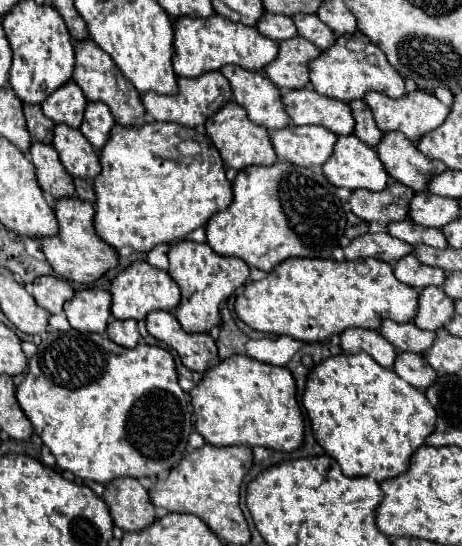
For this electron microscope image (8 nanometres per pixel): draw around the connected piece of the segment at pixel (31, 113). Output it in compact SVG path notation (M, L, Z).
M24 104L24 116L26 116L28 132L30 132L32 140L38 140L38 142L44 142L44 144L52 144L54 122L44 116L40 106L38 104Z

